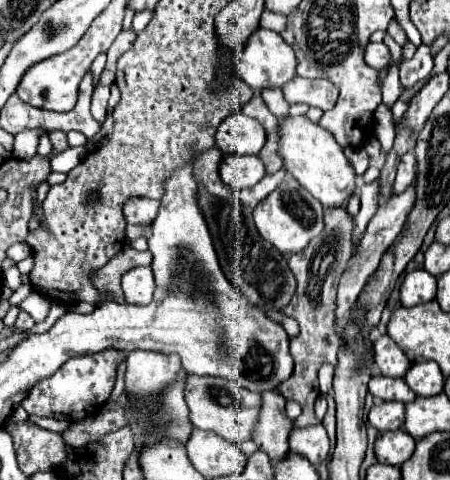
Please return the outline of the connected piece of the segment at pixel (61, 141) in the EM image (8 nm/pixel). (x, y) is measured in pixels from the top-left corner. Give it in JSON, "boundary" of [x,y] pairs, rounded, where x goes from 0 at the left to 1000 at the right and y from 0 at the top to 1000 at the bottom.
{"boundary":[[[120,271],[120,275],[111,275],[111,292],[116,292],[116,300],[120,300],[124,321],[151,308],[151,296],[147,296],[147,275],[138,275],[138,271]]]}

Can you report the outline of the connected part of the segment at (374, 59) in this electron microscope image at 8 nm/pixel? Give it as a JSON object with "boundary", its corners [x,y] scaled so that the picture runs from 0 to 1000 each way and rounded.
{"boundary":[[[822,88],[813,96],[813,117],[809,121],[813,121],[813,133],[836,142],[836,146],[849,146],[871,129],[867,100],[853,88]]]}

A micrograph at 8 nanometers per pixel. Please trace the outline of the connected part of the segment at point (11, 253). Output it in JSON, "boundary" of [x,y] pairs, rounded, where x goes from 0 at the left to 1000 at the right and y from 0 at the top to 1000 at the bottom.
{"boundary":[[[58,504],[27,508],[22,521],[18,521],[18,538],[31,542],[31,546],[44,546],[44,542],[53,542],[53,538],[62,538],[62,533],[71,533],[71,521],[67,521],[67,513],[62,513]]]}

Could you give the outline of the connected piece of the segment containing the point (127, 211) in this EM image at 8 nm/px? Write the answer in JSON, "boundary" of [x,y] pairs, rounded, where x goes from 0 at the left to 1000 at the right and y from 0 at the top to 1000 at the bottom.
{"boundary":[[[293,413],[276,425],[276,454],[284,467],[316,467],[316,471],[333,471],[338,458],[351,446],[351,417],[333,417],[333,413]]]}

